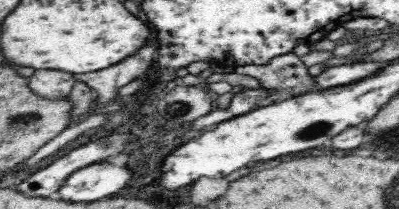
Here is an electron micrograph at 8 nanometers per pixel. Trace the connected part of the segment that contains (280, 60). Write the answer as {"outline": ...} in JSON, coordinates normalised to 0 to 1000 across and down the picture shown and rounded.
{"outline":[[[729,249],[687,273],[657,316],[612,306],[612,316],[591,321],[589,344],[647,373],[657,421],[697,440],[667,488],[657,488],[657,507],[787,435],[782,431],[787,368],[772,354],[772,321],[757,301],[752,273]]]}

